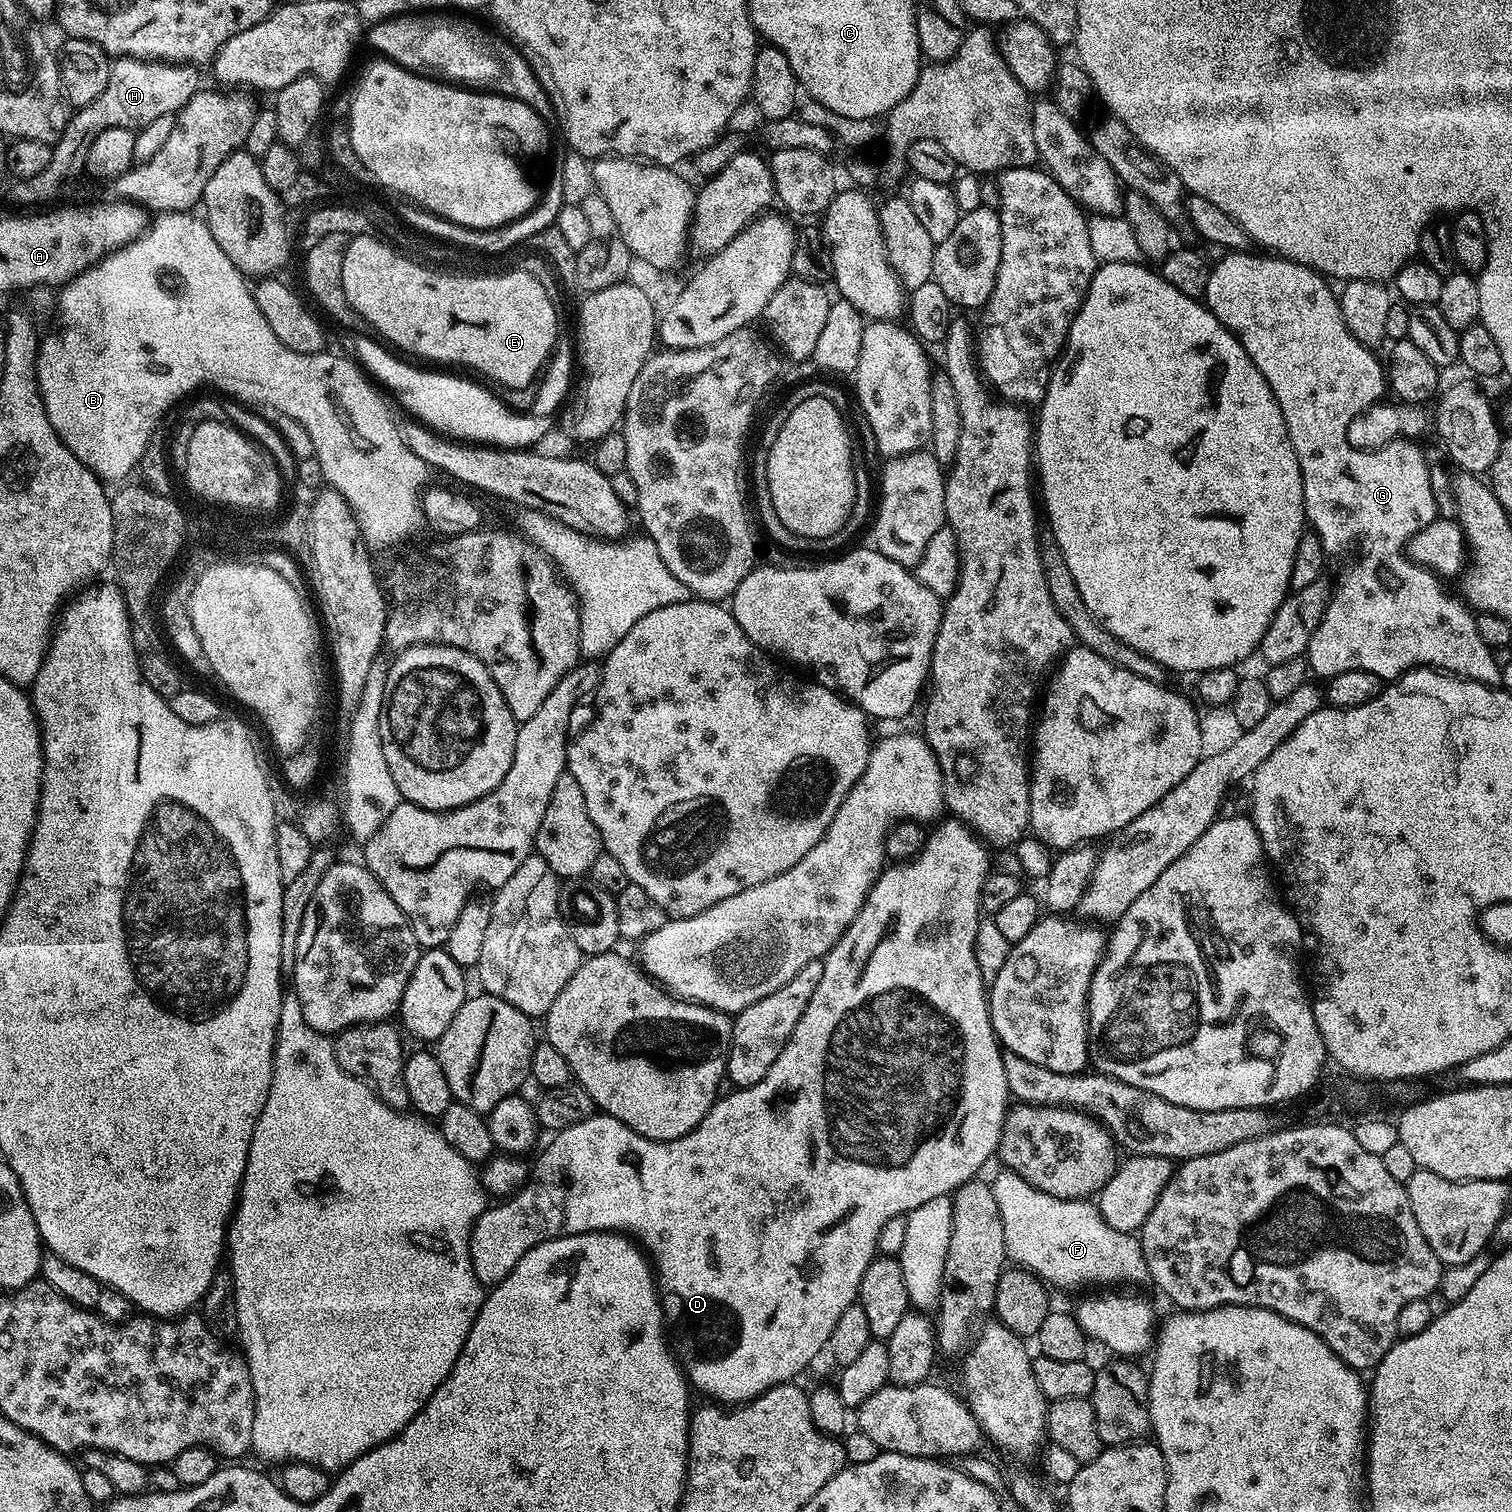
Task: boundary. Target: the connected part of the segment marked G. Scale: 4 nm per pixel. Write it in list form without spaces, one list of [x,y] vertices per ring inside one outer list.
[[[1252,250],[1229,251],[1227,254],[1224,254],[1224,257],[1217,264],[1215,261],[1211,265],[1210,282],[1206,282],[1206,290],[1202,300],[1206,307],[1212,311],[1214,318],[1218,318],[1218,322],[1222,322],[1222,326],[1226,326],[1226,330],[1236,336],[1240,345],[1246,350],[1246,354],[1250,354],[1254,366],[1258,366],[1262,378],[1266,378],[1266,382],[1282,410],[1282,418],[1286,422],[1288,437],[1294,446],[1294,454],[1298,458],[1298,466],[1302,470],[1304,519],[1307,527],[1318,537],[1325,553],[1329,557],[1348,556],[1351,552],[1356,552],[1357,558],[1360,559],[1354,561],[1337,578],[1336,588],[1334,584],[1328,597],[1328,605],[1318,622],[1318,626],[1314,630],[1314,634],[1310,638],[1306,659],[1311,675],[1313,677],[1321,676],[1321,678],[1327,678],[1337,676],[1338,674],[1346,674],[1346,670],[1366,670],[1370,674],[1380,677],[1381,681],[1391,682],[1399,678],[1403,672],[1411,672],[1413,668],[1435,668],[1445,674],[1458,676],[1462,680],[1473,680],[1479,684],[1487,684],[1489,686],[1499,685],[1502,666],[1498,662],[1494,662],[1492,649],[1489,648],[1486,642],[1482,642],[1482,634],[1478,634],[1478,626],[1476,625],[1476,616],[1473,609],[1459,595],[1456,595],[1457,597],[1451,596],[1440,585],[1443,584],[1441,577],[1423,568],[1421,564],[1415,564],[1406,551],[1408,541],[1411,540],[1412,536],[1418,534],[1426,526],[1430,526],[1430,522],[1438,519],[1434,494],[1430,490],[1430,474],[1428,473],[1430,460],[1424,457],[1423,450],[1416,445],[1419,443],[1413,442],[1408,438],[1392,440],[1384,448],[1377,448],[1374,452],[1358,450],[1354,446],[1350,446],[1348,441],[1348,431],[1350,430],[1352,419],[1360,412],[1365,412],[1372,404],[1379,404],[1385,399],[1385,365],[1381,361],[1380,364],[1376,361],[1376,356],[1372,353],[1375,351],[1369,345],[1358,342],[1358,338],[1354,338],[1354,334],[1350,334],[1350,330],[1342,318],[1342,310],[1340,309],[1337,293],[1334,291],[1334,288],[1332,292],[1331,286],[1333,287],[1333,285],[1325,277],[1312,268],[1302,266],[1293,260],[1285,260],[1282,256],[1275,254],[1260,255],[1264,256],[1255,256]]]

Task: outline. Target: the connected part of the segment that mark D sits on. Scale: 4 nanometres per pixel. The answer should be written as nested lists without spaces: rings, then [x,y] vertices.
[[[955,818],[947,819],[941,819],[935,825],[937,828],[933,832],[929,831],[927,833],[923,848],[915,856],[911,859],[889,863],[881,871],[880,875],[877,876],[876,881],[872,884],[872,888],[868,891],[868,897],[862,906],[862,910],[858,910],[858,914],[854,918],[852,925],[844,931],[843,936],[833,946],[831,952],[823,957],[824,969],[822,970],[822,982],[818,982],[818,990],[814,990],[814,998],[810,998],[806,1010],[802,1010],[802,1018],[798,1022],[798,1026],[794,1026],[794,1034],[790,1034],[786,1046],[782,1046],[782,1054],[778,1054],[777,1060],[774,1061],[774,1066],[770,1066],[770,1070],[766,1070],[766,1078],[762,1078],[762,1082],[754,1082],[754,1086],[750,1086],[749,1088],[736,1088],[732,1090],[729,1096],[721,1095],[716,1103],[712,1105],[711,1110],[702,1118],[702,1122],[698,1122],[698,1126],[694,1126],[694,1130],[690,1130],[686,1135],[677,1140],[651,1140],[650,1138],[642,1138],[642,1134],[630,1130],[630,1126],[618,1122],[618,1118],[603,1114],[593,1114],[586,1117],[582,1122],[578,1122],[574,1126],[564,1128],[561,1132],[555,1133],[551,1137],[552,1141],[545,1146],[544,1153],[537,1158],[536,1164],[534,1160],[534,1163],[531,1165],[528,1183],[519,1192],[507,1197],[503,1202],[493,1203],[496,1204],[493,1208],[492,1205],[485,1207],[484,1212],[476,1219],[476,1224],[472,1227],[470,1242],[468,1243],[473,1265],[505,1264],[505,1266],[511,1266],[517,1264],[534,1246],[538,1246],[543,1240],[554,1240],[557,1236],[577,1236],[583,1232],[619,1232],[621,1234],[631,1234],[650,1253],[650,1260],[654,1265],[654,1272],[658,1277],[659,1287],[662,1289],[662,1307],[667,1323],[670,1325],[670,1336],[674,1341],[674,1351],[690,1381],[691,1387],[695,1391],[697,1388],[698,1391],[705,1392],[708,1398],[711,1398],[713,1401],[723,1402],[728,1406],[735,1406],[744,1403],[746,1400],[752,1400],[756,1396],[761,1396],[763,1392],[770,1390],[774,1386],[795,1381],[797,1379],[796,1375],[803,1368],[810,1367],[812,1359],[820,1351],[823,1353],[827,1349],[828,1339],[830,1338],[830,1334],[834,1334],[834,1326],[837,1324],[838,1318],[842,1318],[842,1314],[849,1306],[857,1303],[862,1274],[866,1274],[866,1266],[870,1266],[870,1262],[878,1252],[876,1243],[878,1242],[878,1234],[882,1230],[882,1226],[886,1222],[890,1222],[890,1218],[907,1216],[915,1208],[922,1206],[922,1202],[930,1202],[930,1198],[938,1198],[939,1196],[955,1193],[957,1188],[963,1186],[965,1182],[973,1179],[979,1173],[976,1171],[991,1156],[993,1159],[997,1155],[1000,1147],[1000,1135],[1002,1134],[1004,1117],[1008,1115],[1010,1107],[1010,1093],[1006,1086],[1004,1052],[1002,1051],[1000,1041],[996,1038],[996,1031],[992,1028],[992,1019],[988,1013],[986,982],[982,978],[980,967],[978,966],[978,958],[976,957],[976,935],[980,929],[982,919],[980,895],[982,894],[982,886],[986,882],[993,864],[991,858],[988,857],[988,851],[990,851],[989,845],[981,837],[977,836],[967,824]]]

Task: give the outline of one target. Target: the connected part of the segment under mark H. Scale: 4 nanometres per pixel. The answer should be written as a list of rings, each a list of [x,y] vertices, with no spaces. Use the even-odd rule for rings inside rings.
[[[121,56],[112,60],[110,82],[106,90],[86,106],[71,113],[68,125],[60,139],[51,145],[50,166],[29,180],[13,183],[12,192],[24,204],[34,204],[38,200],[50,200],[67,180],[81,175],[86,166],[86,154],[90,154],[90,142],[102,134],[102,130],[131,128],[139,130],[150,126],[150,122],[162,118],[162,114],[175,116],[183,110],[186,102],[201,91],[199,67],[191,64],[165,62],[163,60],[138,60],[135,56]]]

